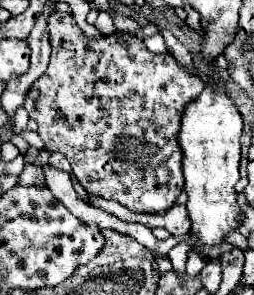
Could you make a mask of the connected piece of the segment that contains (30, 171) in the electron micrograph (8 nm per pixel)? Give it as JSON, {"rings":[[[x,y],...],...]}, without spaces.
{"rings":[[[27,162],[23,174],[19,176],[19,186],[31,186],[31,184],[45,186],[45,178],[43,178],[43,170],[39,166]]]}

